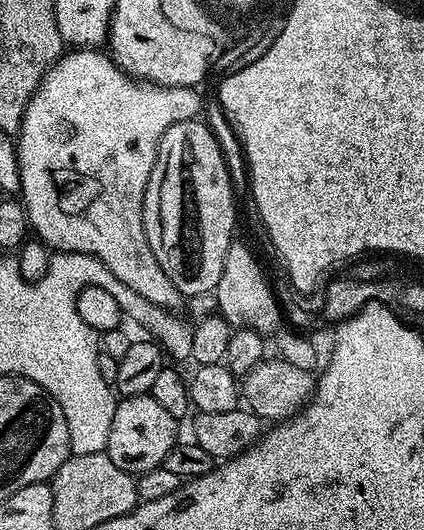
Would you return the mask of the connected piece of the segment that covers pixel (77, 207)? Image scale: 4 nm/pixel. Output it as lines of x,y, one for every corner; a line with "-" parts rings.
72,49
60,56
30,97
16,139
19,198
35,238
53,252
73,251
98,257
122,285
134,289
157,307
180,309
185,296
166,277
150,249
144,228
144,198
162,137
170,125
195,119
201,113
196,87
157,87
133,79
100,49

